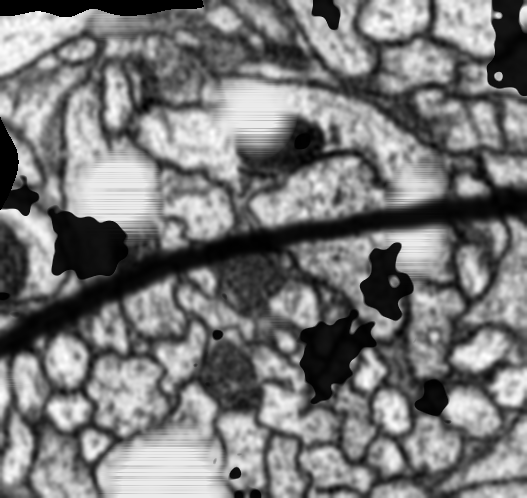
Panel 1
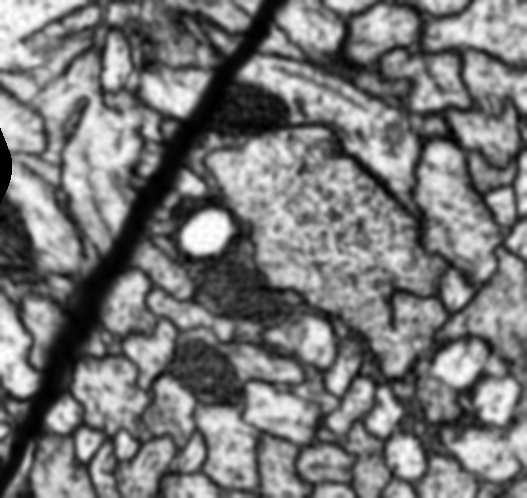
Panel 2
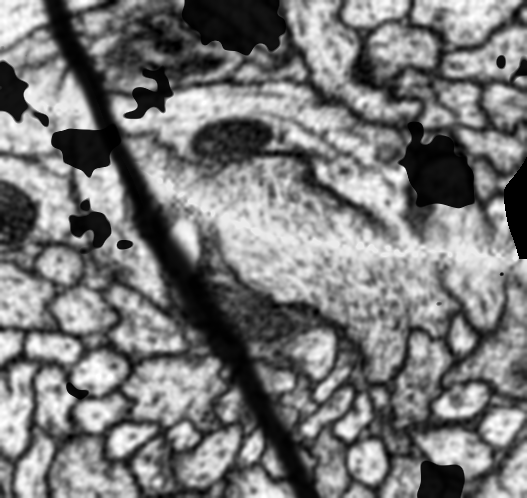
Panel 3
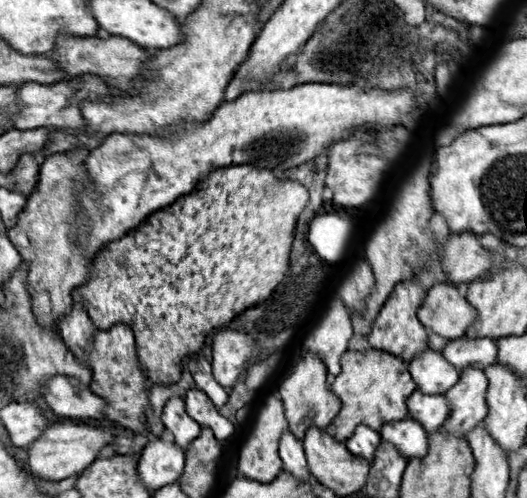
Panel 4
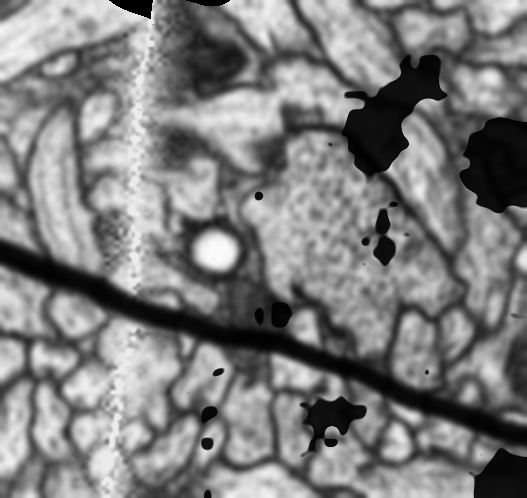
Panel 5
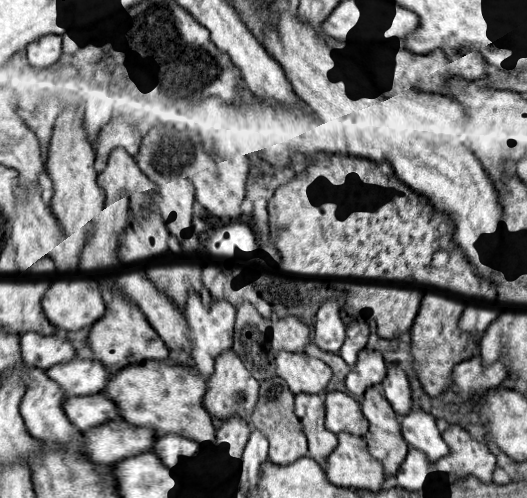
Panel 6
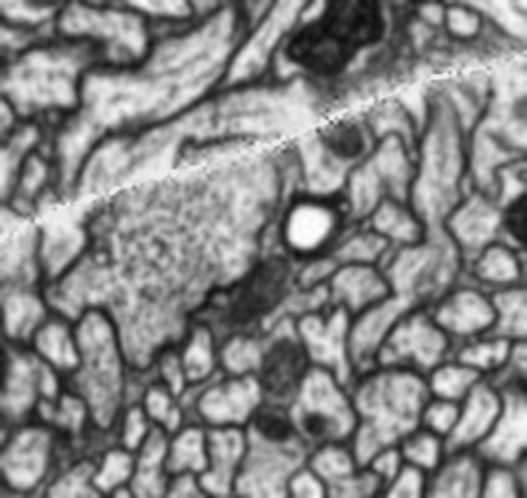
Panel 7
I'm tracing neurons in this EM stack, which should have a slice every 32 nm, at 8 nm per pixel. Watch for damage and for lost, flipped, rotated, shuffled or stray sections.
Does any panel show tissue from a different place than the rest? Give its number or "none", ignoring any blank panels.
none

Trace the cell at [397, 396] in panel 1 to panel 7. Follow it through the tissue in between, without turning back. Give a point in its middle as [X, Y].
[115, 468]

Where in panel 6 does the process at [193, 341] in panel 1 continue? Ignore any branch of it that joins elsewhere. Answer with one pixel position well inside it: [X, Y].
[212, 332]

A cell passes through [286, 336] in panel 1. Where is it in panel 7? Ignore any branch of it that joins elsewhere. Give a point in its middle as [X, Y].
[278, 358]

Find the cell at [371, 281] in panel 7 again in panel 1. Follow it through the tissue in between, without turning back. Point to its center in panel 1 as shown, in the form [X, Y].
[149, 302]

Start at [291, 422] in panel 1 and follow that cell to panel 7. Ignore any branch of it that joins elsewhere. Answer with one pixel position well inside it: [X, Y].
[231, 401]

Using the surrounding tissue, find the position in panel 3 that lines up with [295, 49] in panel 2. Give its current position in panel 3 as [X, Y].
[307, 71]

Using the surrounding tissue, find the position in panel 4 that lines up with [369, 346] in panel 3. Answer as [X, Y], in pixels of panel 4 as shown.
[177, 351]

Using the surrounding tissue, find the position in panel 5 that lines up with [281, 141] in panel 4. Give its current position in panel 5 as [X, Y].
[270, 142]

